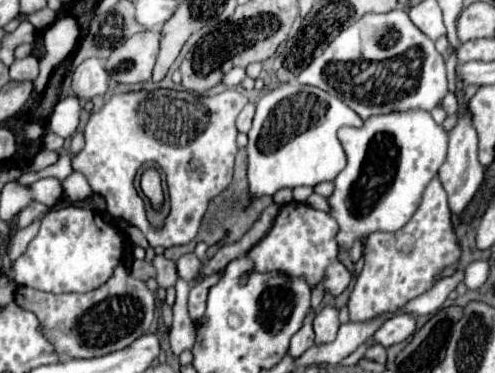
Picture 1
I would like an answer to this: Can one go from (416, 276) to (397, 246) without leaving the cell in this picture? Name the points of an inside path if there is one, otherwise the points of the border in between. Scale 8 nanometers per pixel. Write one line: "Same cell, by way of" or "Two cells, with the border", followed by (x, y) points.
Same cell, by way of (398, 262)

